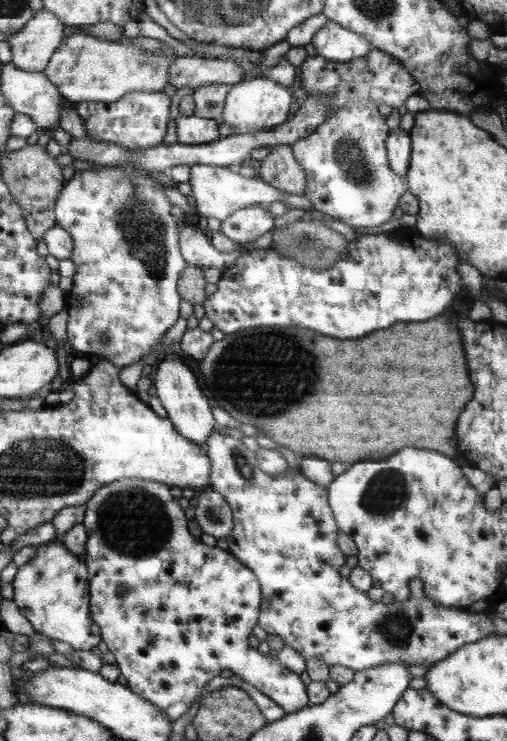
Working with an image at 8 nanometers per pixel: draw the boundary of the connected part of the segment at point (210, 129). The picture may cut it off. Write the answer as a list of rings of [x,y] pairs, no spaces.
[[[178,115],[176,125],[177,142],[180,144],[202,145],[220,139],[218,124],[214,122],[214,119],[206,119],[197,115]]]

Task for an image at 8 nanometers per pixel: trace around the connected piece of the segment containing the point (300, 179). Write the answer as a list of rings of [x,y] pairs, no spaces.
[[[291,145],[270,146],[270,153],[262,159],[258,169],[260,179],[282,193],[305,196],[306,172],[293,155]]]

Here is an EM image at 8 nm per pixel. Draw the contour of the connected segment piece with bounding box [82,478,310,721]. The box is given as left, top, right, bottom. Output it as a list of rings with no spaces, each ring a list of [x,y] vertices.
[[[120,479],[116,483],[107,484],[96,492],[92,498],[85,504],[84,520],[82,524],[88,532],[88,541],[84,553],[86,564],[89,565],[90,572],[90,605],[92,618],[101,628],[101,637],[109,651],[114,654],[115,663],[119,666],[120,675],[128,681],[130,689],[137,694],[141,694],[148,699],[150,703],[157,705],[162,712],[169,716],[171,721],[178,720],[186,710],[190,708],[192,702],[196,702],[202,694],[202,688],[206,686],[208,680],[220,674],[220,670],[230,670],[242,679],[242,681],[252,684],[256,689],[262,691],[268,698],[271,698],[276,704],[284,709],[285,713],[295,713],[302,708],[310,706],[309,691],[304,686],[301,676],[291,672],[284,667],[282,663],[273,660],[268,655],[263,655],[260,651],[252,652],[248,638],[252,634],[252,628],[259,624],[260,604],[263,604],[261,596],[261,584],[257,580],[256,574],[248,566],[242,564],[227,550],[222,550],[217,545],[215,547],[206,546],[198,542],[190,532],[188,532],[188,520],[184,516],[184,510],[178,506],[176,498],[170,494],[170,488],[167,484],[160,484],[154,481],[144,479]]]

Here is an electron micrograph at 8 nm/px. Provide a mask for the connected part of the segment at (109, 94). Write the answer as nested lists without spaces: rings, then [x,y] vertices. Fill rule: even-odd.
[[[74,31],[62,39],[44,74],[72,104],[86,101],[110,104],[132,92],[163,92],[169,85],[169,68],[176,55],[158,56],[136,47],[134,40],[136,37],[126,41],[98,40],[84,31]]]

